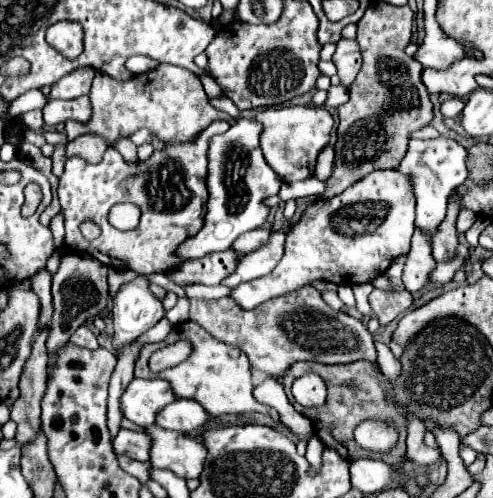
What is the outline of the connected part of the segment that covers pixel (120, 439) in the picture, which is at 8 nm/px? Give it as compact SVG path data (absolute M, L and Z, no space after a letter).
M118 430L116 438L112 440L116 454L126 454L132 460L148 460L150 442L144 432L132 432L132 430Z

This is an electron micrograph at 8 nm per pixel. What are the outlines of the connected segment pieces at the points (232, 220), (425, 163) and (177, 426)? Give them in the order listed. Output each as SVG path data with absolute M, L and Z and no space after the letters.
M240 116L234 120L228 132L222 136L214 136L208 146L208 212L204 218L204 228L179 246L176 254L186 260L202 258L210 252L222 252L232 246L232 242L254 228L260 228L266 222L268 208L264 200L268 196L276 196L282 182L274 174L274 170L266 164L260 150L260 132L262 124L256 118Z
M432 138L432 140L410 140L404 160L398 164L398 172L410 180L416 198L416 226L434 234L436 226L446 216L446 204L450 194L466 180L466 150L452 138Z
M176 400L168 406L164 406L156 414L156 424L166 430L178 430L178 432L192 432L206 424L208 414L198 402L192 400Z

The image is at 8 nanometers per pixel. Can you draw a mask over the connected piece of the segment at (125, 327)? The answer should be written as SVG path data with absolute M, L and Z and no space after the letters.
M144 276L124 284L114 296L112 304L116 356L122 348L132 344L164 316L160 300L156 300L154 294L148 290L148 280Z

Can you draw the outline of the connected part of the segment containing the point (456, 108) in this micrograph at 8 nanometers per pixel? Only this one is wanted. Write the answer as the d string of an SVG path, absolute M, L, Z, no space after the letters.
M450 98L450 100L446 100L444 104L442 104L442 114L446 116L446 118L452 118L452 116L458 116L460 112L462 112L462 108L464 108L464 100L460 100L460 98Z

